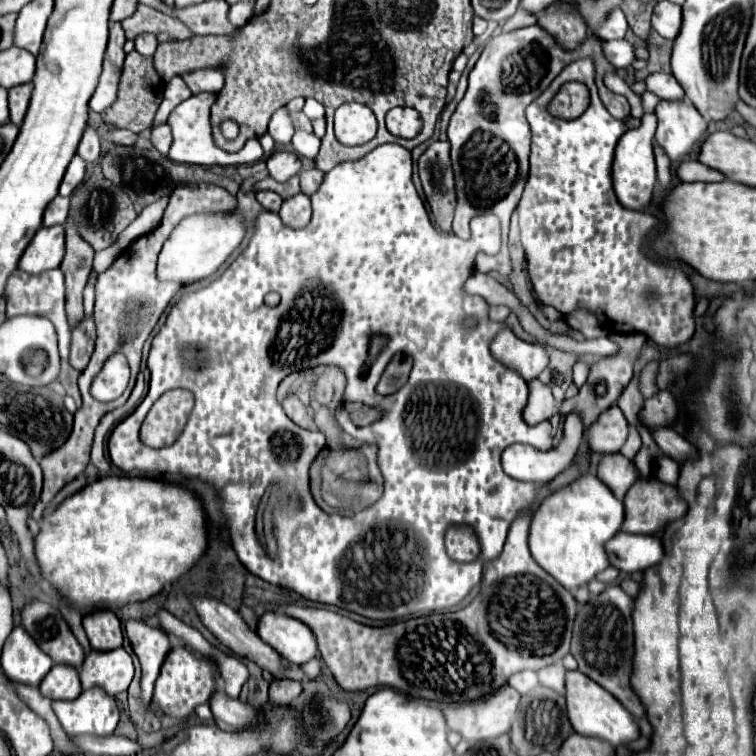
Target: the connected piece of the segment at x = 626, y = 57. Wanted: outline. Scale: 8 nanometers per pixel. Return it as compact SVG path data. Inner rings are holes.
M626 39L622 41L606 41L604 43L604 55L614 67L630 67L636 61L634 45Z

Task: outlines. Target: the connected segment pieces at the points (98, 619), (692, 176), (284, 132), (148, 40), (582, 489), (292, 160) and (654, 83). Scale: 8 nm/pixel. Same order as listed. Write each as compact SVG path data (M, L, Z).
M102 609L102 611L88 613L84 617L82 625L84 625L84 631L86 631L86 635L90 639L90 645L94 649L110 651L110 649L122 647L120 621L118 621L118 617L112 611Z
M686 161L678 167L678 177L682 181L704 181L704 183L712 183L712 181L724 181L726 177L712 169L712 167L706 167L704 163L700 161Z
M286 107L278 109L270 121L272 121L272 139L276 141L276 145L282 145L282 147L290 145L290 139L294 135L294 127L292 127Z
M152 33L138 35L138 37L134 39L134 43L136 43L136 51L138 51L140 55L144 55L144 57L152 57L154 51L156 51L156 47L158 47L158 39L156 39L156 35L152 35Z
M586 473L576 479L572 485L562 487L548 503L542 503L536 509L530 525L530 551L536 563L544 567L562 587L568 591L588 585L600 571L608 569L608 555L604 543L612 539L624 523L624 505L620 499L600 483L598 477Z
M276 151L272 153L268 159L268 171L270 171L270 177L276 179L278 183L284 183L288 181L290 177L294 177L298 171L300 171L300 159L298 155L290 153L290 151Z
M652 73L646 79L646 89L664 101L682 101L686 97L684 87L680 87L674 75L666 75L666 73Z

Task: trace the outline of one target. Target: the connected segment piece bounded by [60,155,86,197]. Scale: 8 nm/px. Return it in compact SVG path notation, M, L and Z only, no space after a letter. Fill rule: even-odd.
M74 155L74 159L70 161L70 165L66 169L66 175L62 179L60 195L70 197L70 193L84 181L84 173L86 173L86 163L78 155Z

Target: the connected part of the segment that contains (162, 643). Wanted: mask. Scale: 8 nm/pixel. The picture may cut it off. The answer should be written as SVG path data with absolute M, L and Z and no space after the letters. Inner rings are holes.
M144 619L126 621L126 635L132 643L134 653L140 659L140 665L142 665L142 681L140 681L142 695L140 695L140 699L144 705L148 705L152 699L154 681L160 673L160 665L164 663L164 657L170 651L170 639L160 627L152 625Z

